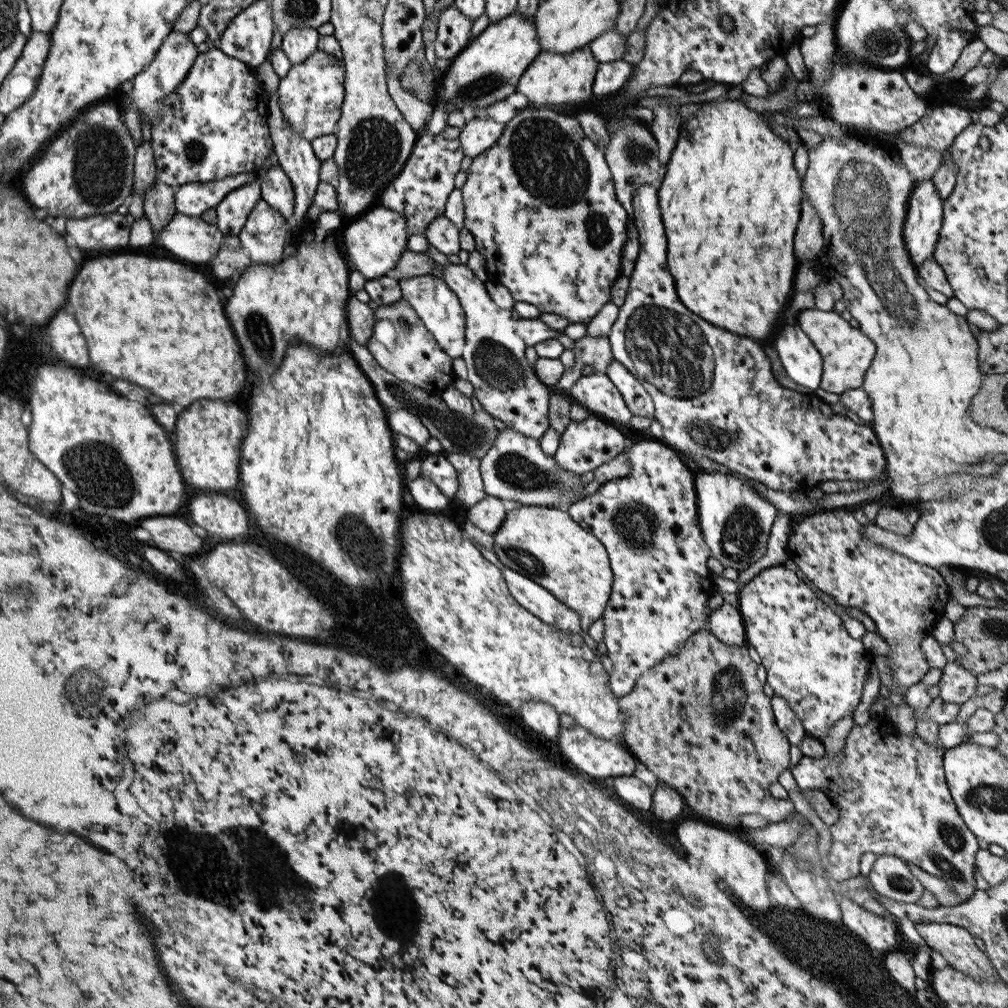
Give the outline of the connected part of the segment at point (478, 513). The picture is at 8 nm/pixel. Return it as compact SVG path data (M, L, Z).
M487 495L475 505L472 505L468 509L467 514L469 519L478 528L493 535L500 528L502 522L504 522L507 511L503 500L492 495Z

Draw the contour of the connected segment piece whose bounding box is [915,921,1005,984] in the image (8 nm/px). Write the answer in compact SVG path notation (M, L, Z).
M926 921L916 923L915 928L927 946L940 952L954 968L977 979L1005 984L989 961L989 956L976 946L969 930L948 923Z

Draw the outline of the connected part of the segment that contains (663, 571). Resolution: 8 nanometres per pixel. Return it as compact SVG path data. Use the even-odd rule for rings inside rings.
M658 441L634 443L628 451L628 460L631 464L631 471L628 476L620 476L606 481L595 493L586 495L583 499L578 499L565 508L572 520L575 520L581 527L591 532L605 546L609 556L610 568L613 572L612 594L608 599L608 604L605 606L604 615L601 617L605 624L603 642L606 644L608 656L613 663L612 672L609 674L609 687L613 694L618 697L628 694L636 684L636 679L645 675L656 665L662 664L662 660L674 656L678 652L677 648L687 638L690 638L696 631L704 630L707 623L710 624L712 611L708 611L708 600L712 594L718 592L717 584L714 583L715 577L711 575L706 564L706 561L711 557L711 552L699 525L695 473L678 457L676 450Z

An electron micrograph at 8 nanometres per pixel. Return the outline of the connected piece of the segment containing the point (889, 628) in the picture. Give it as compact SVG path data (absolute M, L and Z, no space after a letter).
M834 508L804 517L789 534L790 556L798 568L809 578L816 588L830 595L838 605L857 608L874 621L875 632L890 646L890 666L893 681L899 692L905 692L922 681L929 670L928 662L921 650L921 638L931 631L944 616L946 604L951 600L949 587L937 569L914 562L911 558L898 554L882 545L875 545L865 535L863 525L858 523L851 509Z

